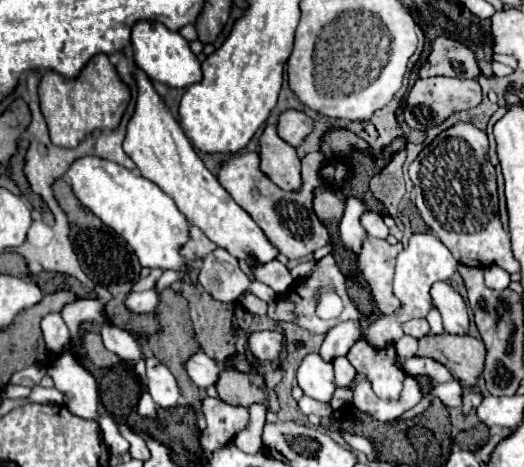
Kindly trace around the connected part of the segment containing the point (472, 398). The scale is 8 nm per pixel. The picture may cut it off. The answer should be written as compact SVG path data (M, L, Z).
M470 388L470 390L464 394L464 412L474 410L480 402L482 402L482 394L480 394L476 388Z

